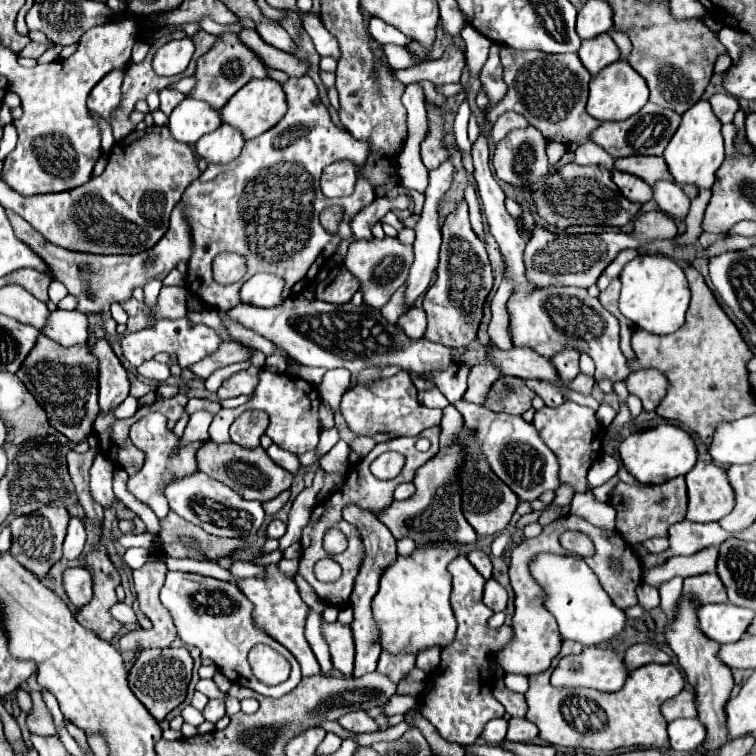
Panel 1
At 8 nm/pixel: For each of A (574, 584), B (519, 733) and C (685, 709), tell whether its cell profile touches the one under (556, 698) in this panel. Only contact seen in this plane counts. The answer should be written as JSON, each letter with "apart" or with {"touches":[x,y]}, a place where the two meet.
{"A":{"touches":[574,641]},"B":{"touches":[534,724]},"C":{"touches":[666,701]}}

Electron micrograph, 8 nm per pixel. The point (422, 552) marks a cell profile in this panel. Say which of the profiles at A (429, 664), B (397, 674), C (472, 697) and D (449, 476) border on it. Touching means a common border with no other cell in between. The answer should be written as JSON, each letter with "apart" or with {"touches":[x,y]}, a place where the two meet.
{"A":{"touches":[429,647]},"B":{"touches":[398,651]},"C":{"touches":[449,599]},"D":{"touches":[443,541]}}

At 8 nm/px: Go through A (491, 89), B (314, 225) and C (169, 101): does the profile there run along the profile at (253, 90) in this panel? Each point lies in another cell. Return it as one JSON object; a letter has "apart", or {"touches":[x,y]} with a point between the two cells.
{"A":"apart","B":{"touches":[279,120]},"C":"apart"}

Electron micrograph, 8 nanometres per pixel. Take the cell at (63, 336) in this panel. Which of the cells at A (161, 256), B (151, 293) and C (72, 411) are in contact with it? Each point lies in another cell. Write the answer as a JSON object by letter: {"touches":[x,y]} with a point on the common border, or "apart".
{"A":{"touches":[81,311]},"B":"apart","C":{"touches":[60,343]}}

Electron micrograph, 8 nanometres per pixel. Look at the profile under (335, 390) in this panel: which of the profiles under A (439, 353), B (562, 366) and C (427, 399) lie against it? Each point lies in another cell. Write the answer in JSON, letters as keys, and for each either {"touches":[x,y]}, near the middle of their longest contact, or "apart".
{"A":{"touches":[340,368]},"B":"apart","C":"apart"}

